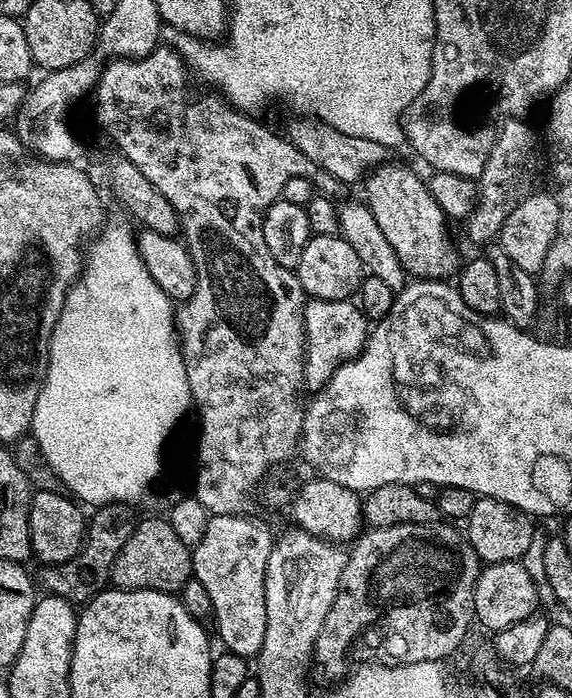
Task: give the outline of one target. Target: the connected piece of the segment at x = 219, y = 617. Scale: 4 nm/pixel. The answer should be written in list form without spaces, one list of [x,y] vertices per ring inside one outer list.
[[[237,514],[235,516],[212,516],[206,526],[206,534],[202,534],[202,542],[198,542],[192,548],[192,574],[198,581],[202,582],[202,587],[206,590],[206,595],[210,597],[212,607],[212,620],[216,624],[216,632],[220,635],[220,640],[224,643],[223,647],[229,652],[238,654],[245,658],[254,658],[260,652],[262,638],[266,638],[266,562],[270,562],[270,550],[274,543],[274,532],[266,528],[262,521],[251,520],[248,514]]]

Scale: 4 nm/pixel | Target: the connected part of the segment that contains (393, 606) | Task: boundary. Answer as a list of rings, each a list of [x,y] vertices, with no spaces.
[[[437,522],[395,524],[361,531],[348,552],[348,561],[342,570],[334,606],[330,606],[326,622],[322,622],[322,630],[318,630],[314,660],[318,668],[320,664],[320,672],[326,679],[336,680],[332,682],[343,681],[357,662],[444,662],[463,642],[468,627],[474,624],[472,595],[476,579],[480,577],[482,562],[478,554],[474,554],[465,533],[456,528],[459,527],[448,522]]]

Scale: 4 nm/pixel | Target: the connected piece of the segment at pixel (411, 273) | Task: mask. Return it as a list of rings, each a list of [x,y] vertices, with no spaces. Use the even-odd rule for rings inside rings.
[[[385,162],[372,169],[367,177],[366,205],[400,259],[409,277],[421,280],[444,280],[457,271],[456,248],[448,237],[449,221],[431,196],[425,177],[404,164]]]

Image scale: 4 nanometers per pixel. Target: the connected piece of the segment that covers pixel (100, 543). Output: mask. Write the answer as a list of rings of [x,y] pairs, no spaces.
[[[131,503],[126,504],[101,504],[95,509],[96,512],[91,513],[90,519],[86,524],[86,535],[84,538],[84,546],[80,549],[80,553],[74,558],[70,558],[70,562],[62,562],[61,564],[49,564],[41,567],[40,580],[38,576],[38,584],[41,589],[49,596],[57,596],[63,600],[71,600],[73,605],[80,606],[85,602],[97,596],[100,592],[105,591],[109,587],[112,579],[112,567],[114,566],[114,558],[118,558],[118,550],[122,550],[122,546],[126,546],[126,538],[130,538],[130,534],[134,534],[138,523],[138,515]]]

